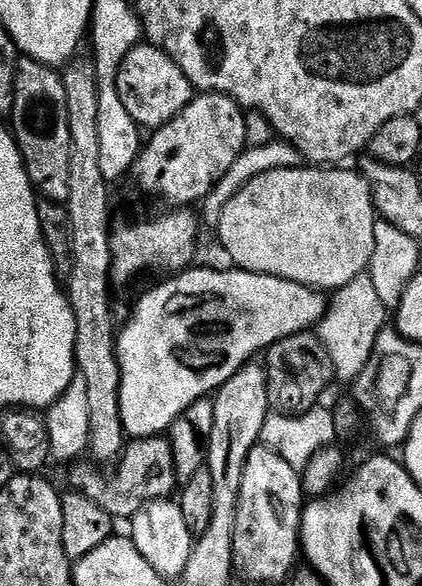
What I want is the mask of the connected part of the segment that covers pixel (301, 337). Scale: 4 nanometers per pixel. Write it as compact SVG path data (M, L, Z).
M306 330L299 334L284 336L278 344L274 344L272 348L268 349L267 356L273 359L273 364L271 363L272 399L275 401L276 407L286 413L294 414L308 411L322 399L320 396L328 390L329 383L334 383L333 359L327 350L327 346L321 341L320 335L316 331Z

